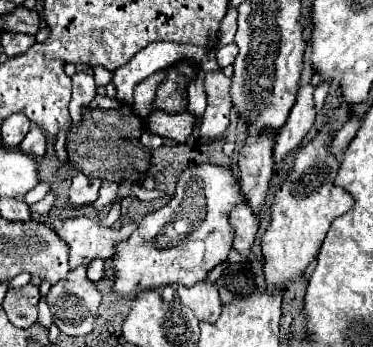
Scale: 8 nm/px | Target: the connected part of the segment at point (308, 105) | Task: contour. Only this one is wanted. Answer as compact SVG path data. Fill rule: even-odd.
M312 79L306 83L304 81L300 83L296 105L292 107L286 125L276 135L276 143L274 143L274 163L276 165L284 163L286 157L290 157L290 151L300 147L304 137L310 133L310 127L316 117L314 101L312 101L312 93L314 93L312 83L314 83Z

